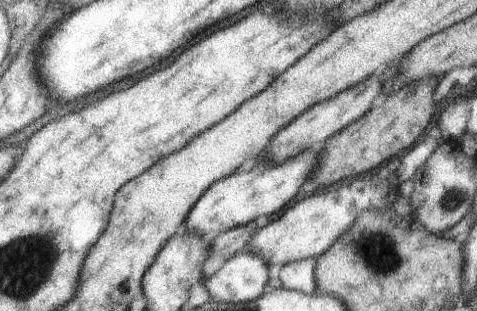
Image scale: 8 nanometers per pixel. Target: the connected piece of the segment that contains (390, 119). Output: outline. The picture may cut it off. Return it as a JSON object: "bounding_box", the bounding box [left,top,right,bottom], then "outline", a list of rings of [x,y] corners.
{"bounding_box":[310,78,438,187],"outline":[[[438,78],[415,80],[404,85],[398,92],[390,97],[379,108],[372,108],[361,120],[355,121],[340,133],[334,135],[320,148],[322,158],[318,172],[310,176],[316,184],[325,187],[336,184],[348,176],[381,172],[381,166],[396,156],[399,152],[410,150],[418,136],[428,126],[434,116],[436,102],[432,96]]]}

